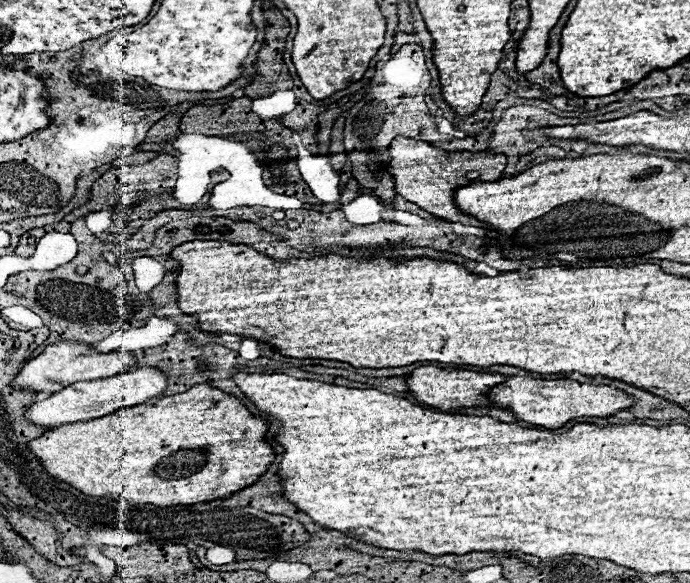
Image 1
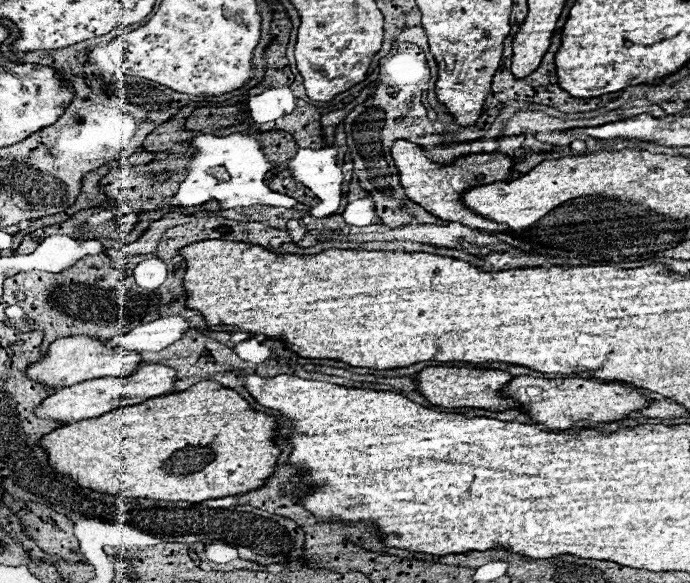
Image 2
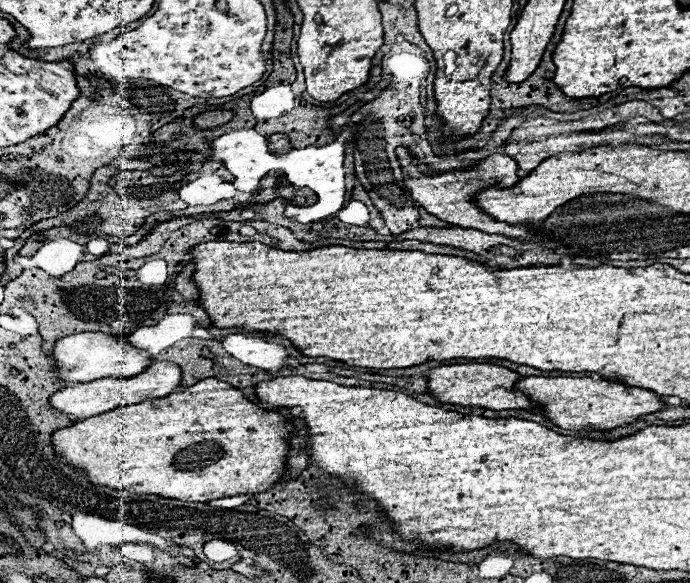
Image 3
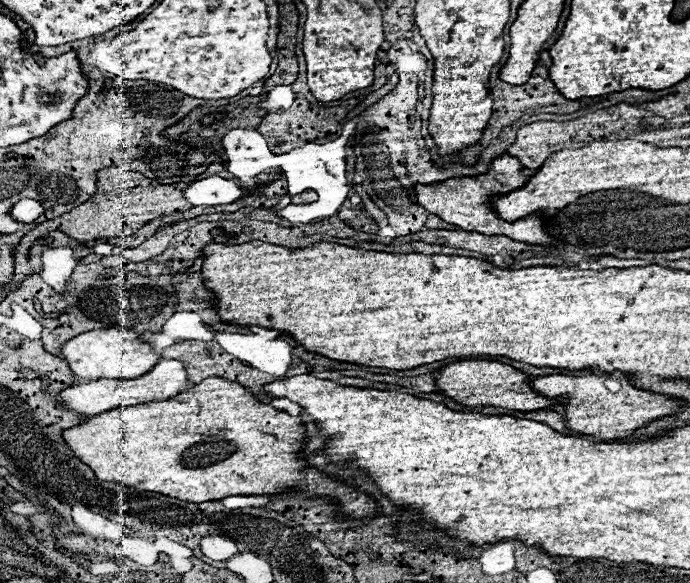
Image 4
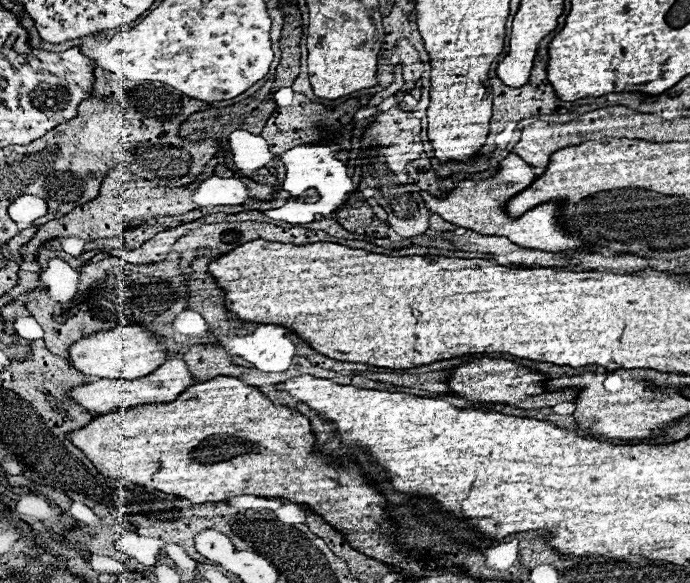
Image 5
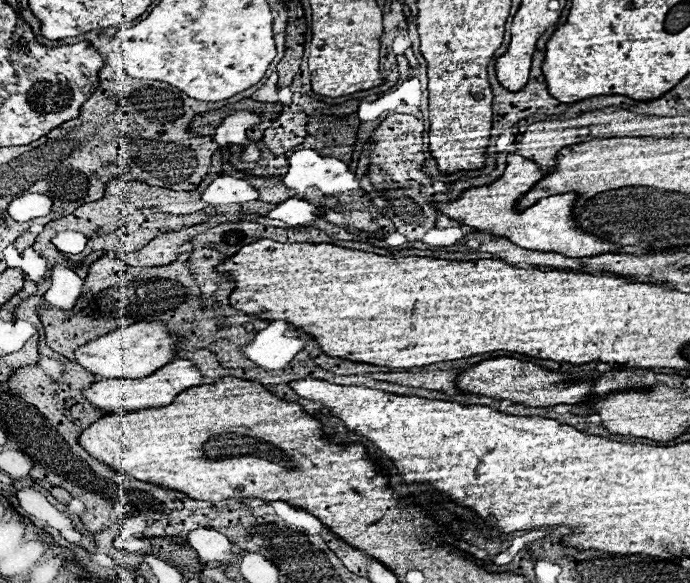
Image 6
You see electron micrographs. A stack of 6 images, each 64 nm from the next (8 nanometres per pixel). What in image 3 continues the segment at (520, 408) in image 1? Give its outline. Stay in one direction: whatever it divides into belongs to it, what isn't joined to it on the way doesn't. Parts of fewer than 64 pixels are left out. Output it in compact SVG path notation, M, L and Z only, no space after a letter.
M526 376L518 382L518 390L524 390L532 400L540 404L540 412L558 424L564 430L596 430L596 432L608 432L614 428L622 428L628 424L638 422L646 414L660 412L666 404L662 398L650 390L644 388L632 388L626 386L622 378L611 381L594 380L594 378L570 378L570 376Z

